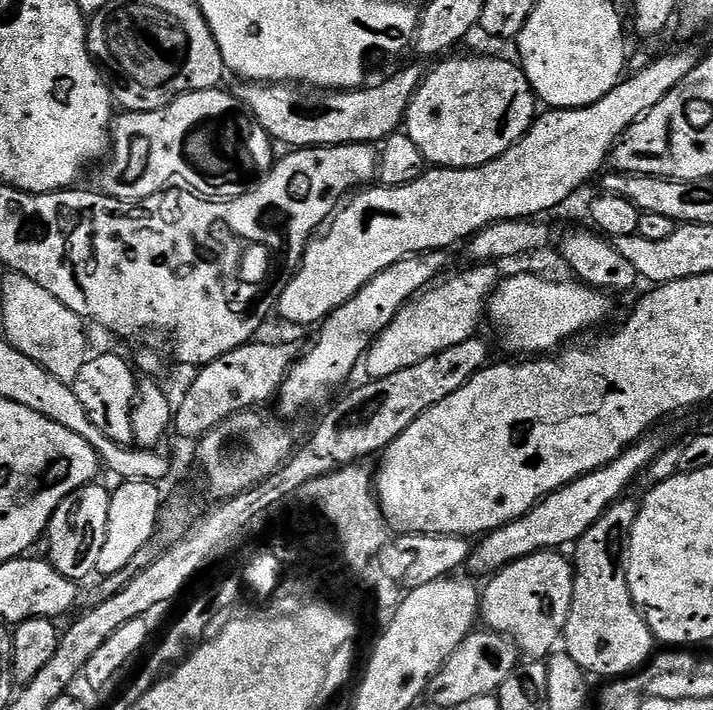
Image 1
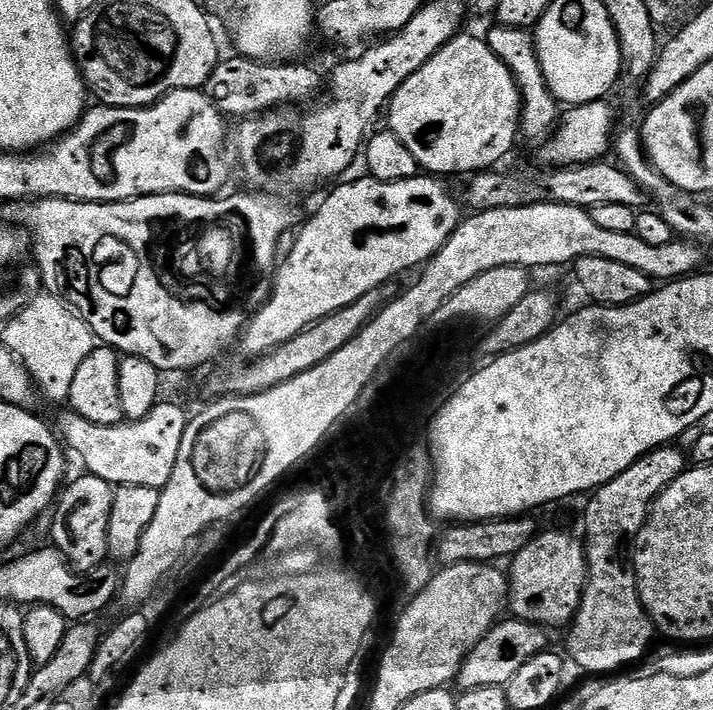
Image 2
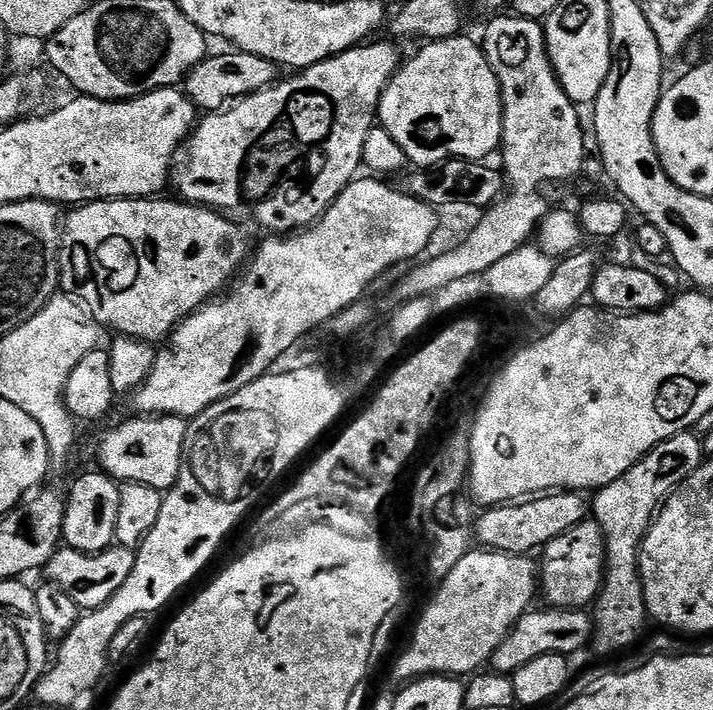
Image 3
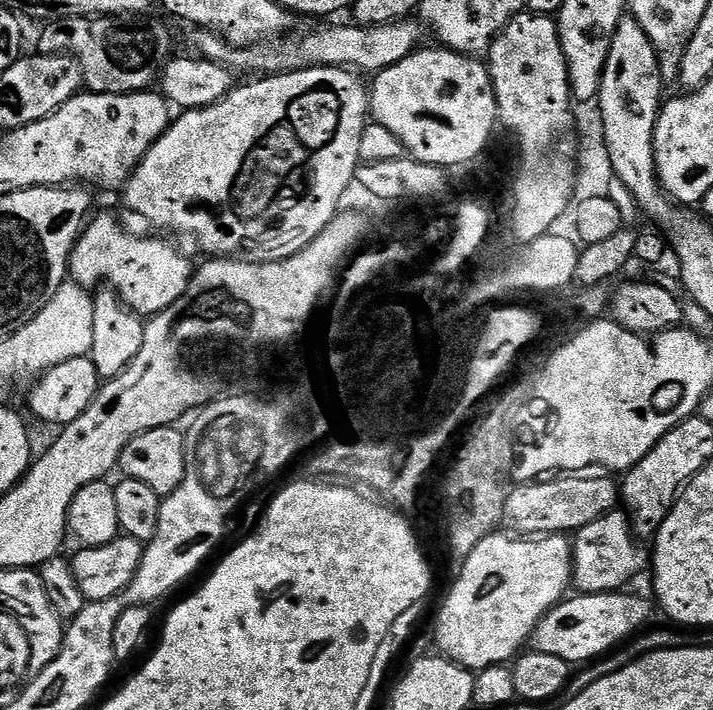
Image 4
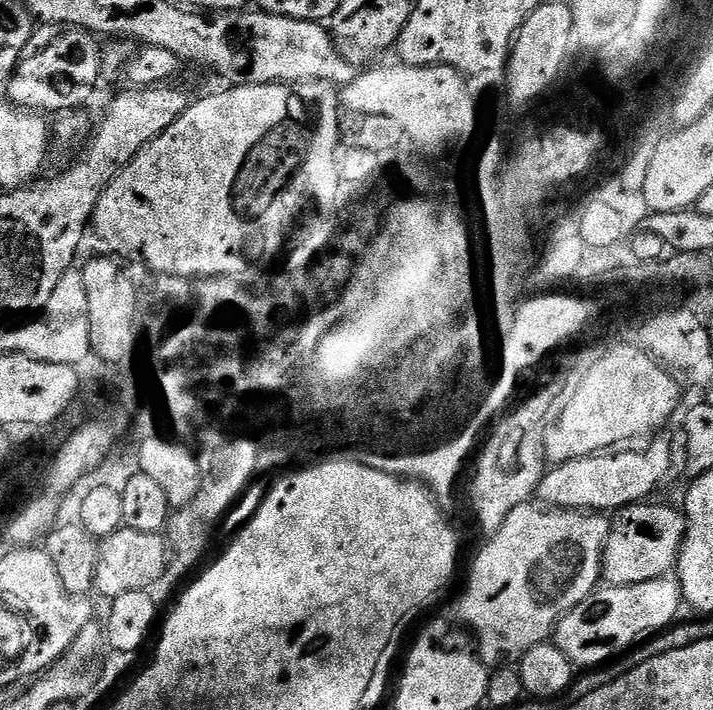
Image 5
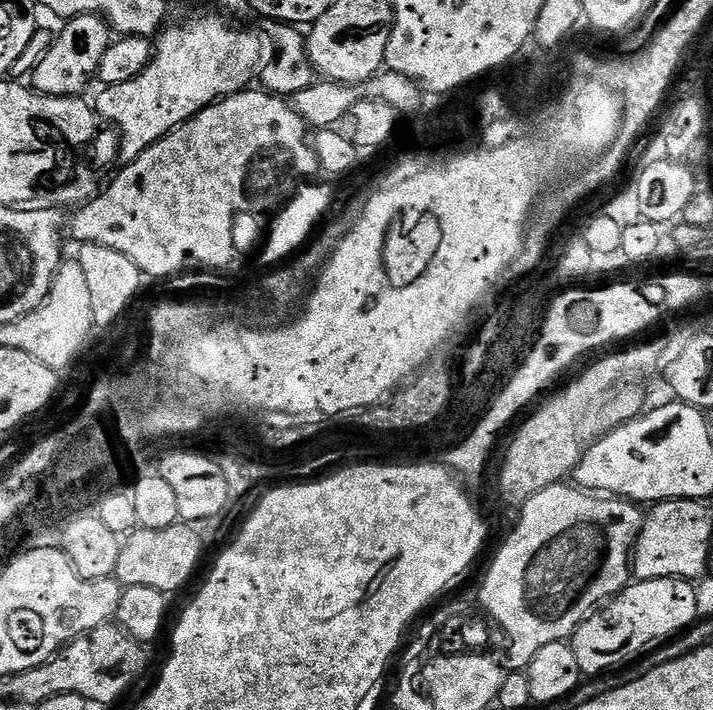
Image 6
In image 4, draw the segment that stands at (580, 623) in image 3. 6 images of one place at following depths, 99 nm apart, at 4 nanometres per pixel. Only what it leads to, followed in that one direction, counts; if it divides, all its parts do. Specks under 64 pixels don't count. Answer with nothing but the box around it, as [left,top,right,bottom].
[531,591,654,666]

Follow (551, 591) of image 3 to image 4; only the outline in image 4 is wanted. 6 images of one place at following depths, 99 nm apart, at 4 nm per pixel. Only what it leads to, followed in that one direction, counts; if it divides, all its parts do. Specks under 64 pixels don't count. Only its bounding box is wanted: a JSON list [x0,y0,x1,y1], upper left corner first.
[574,510,650,596]

